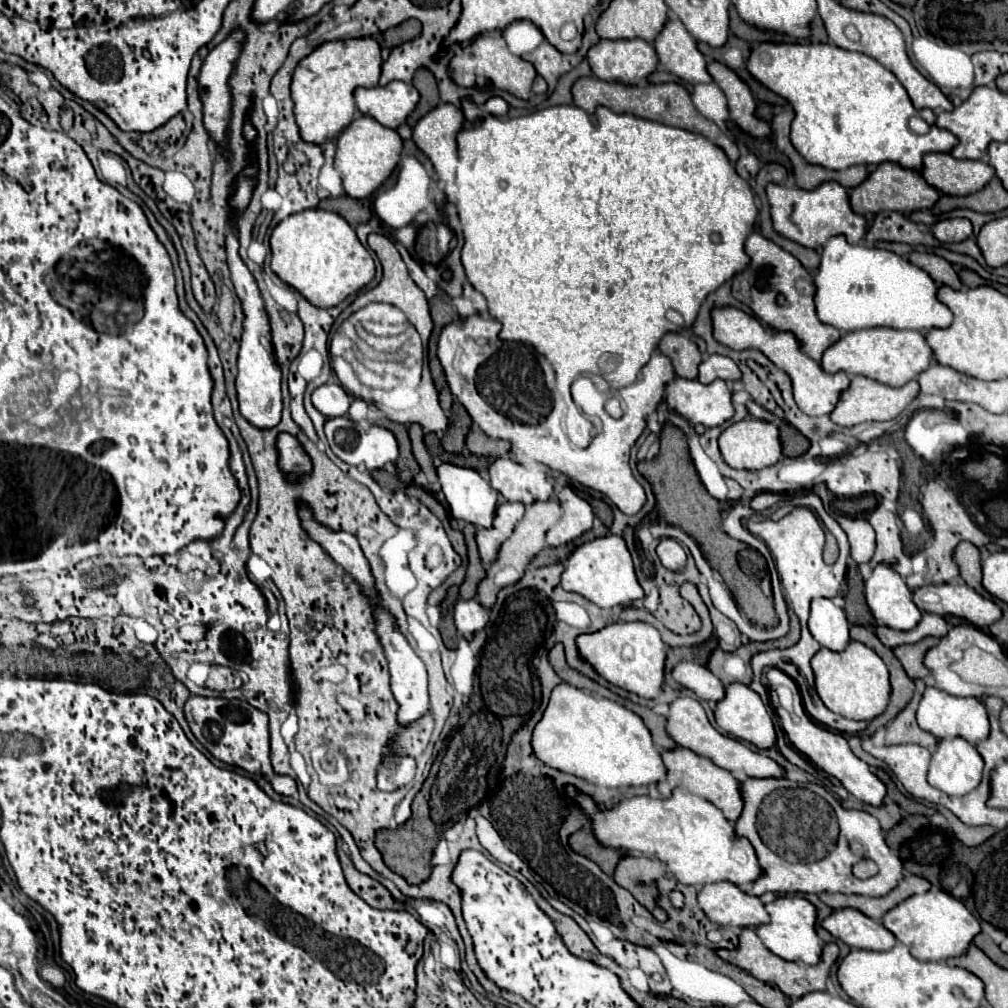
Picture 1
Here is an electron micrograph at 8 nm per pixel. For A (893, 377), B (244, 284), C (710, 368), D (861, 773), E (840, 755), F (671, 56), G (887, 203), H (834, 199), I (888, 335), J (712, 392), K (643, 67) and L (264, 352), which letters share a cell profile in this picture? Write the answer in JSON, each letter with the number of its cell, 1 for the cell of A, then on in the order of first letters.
{"A":1,"B":2,"C":3,"D":4,"E":4,"F":5,"G":6,"H":7,"I":1,"J":8,"K":9,"L":2}

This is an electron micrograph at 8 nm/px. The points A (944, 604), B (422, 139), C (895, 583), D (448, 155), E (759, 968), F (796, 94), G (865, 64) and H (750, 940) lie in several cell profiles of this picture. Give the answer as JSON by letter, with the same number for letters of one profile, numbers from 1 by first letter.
{"A":1,"B":2,"C":3,"D":2,"E":4,"F":5,"G":5,"H":4}

